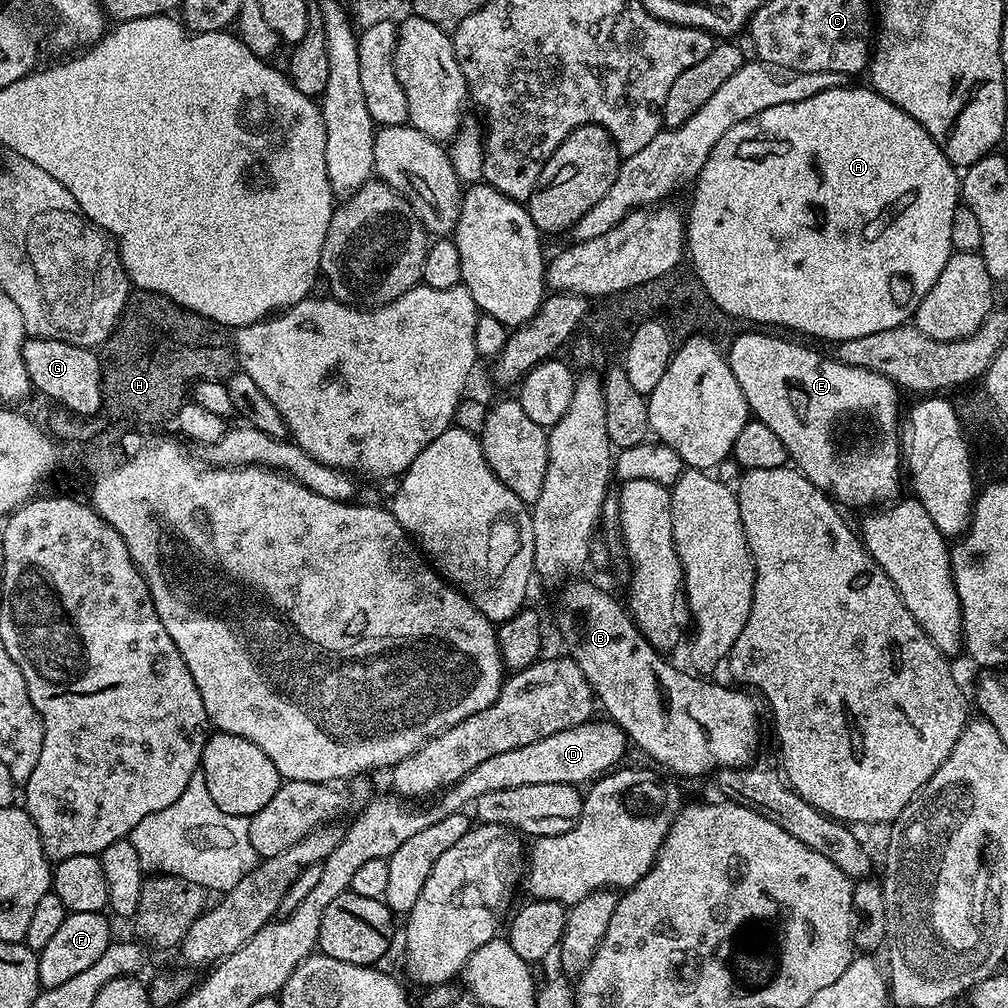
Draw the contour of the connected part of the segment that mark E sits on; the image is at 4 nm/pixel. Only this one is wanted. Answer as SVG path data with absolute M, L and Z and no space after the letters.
M752 330L756 332L744 332L741 336L736 336L732 340L732 345L726 348L726 359L734 378L738 378L738 386L742 386L742 394L748 403L749 413L755 419L761 420L786 446L791 463L795 465L816 488L821 488L828 493L829 497L837 505L848 508L871 509L873 506L884 506L895 501L901 495L900 476L902 480L902 449L900 447L900 434L902 431L902 408L900 412L900 396L895 384L887 380L882 374L871 372L869 368L859 368L858 366L846 366L835 358L827 360L824 356L819 356L812 348L803 348L800 344L791 344L788 340L783 340L780 336L767 336L767 331Z

